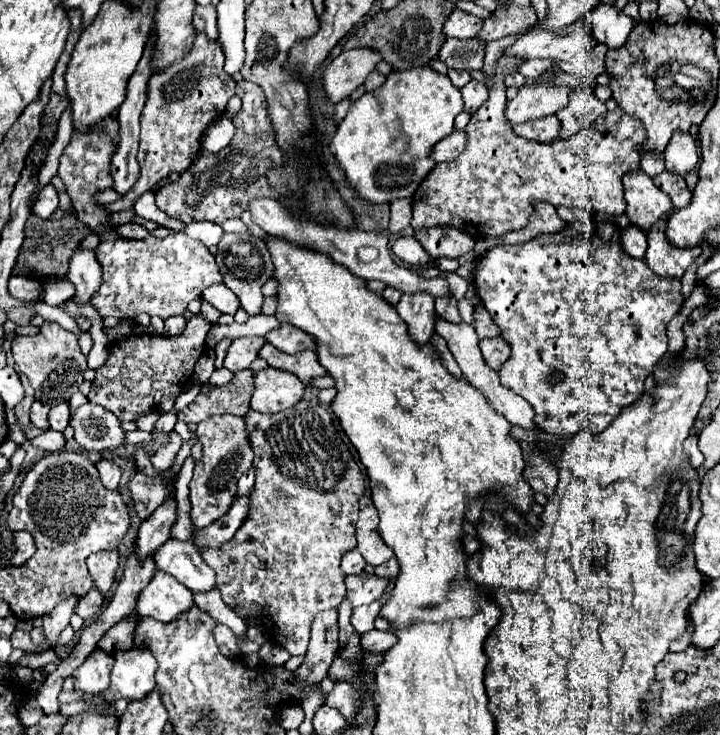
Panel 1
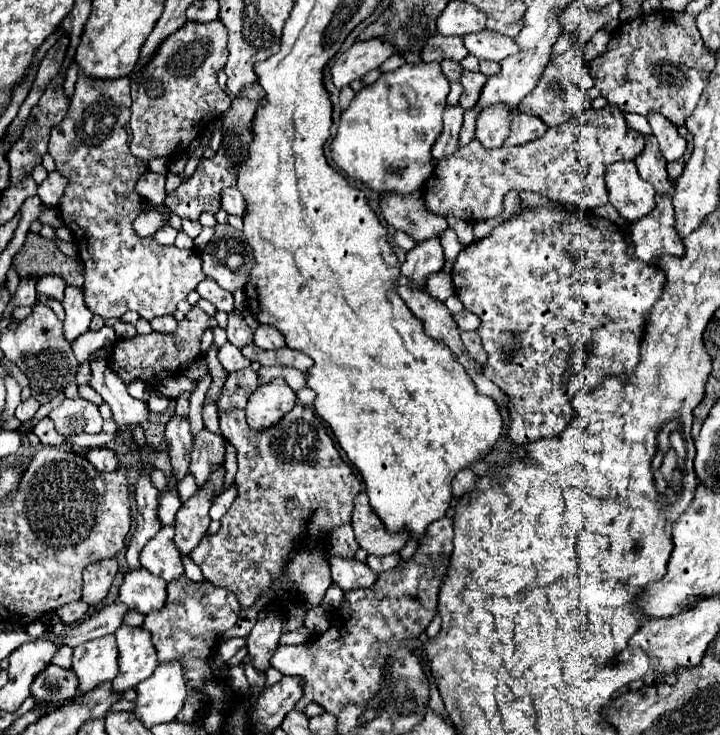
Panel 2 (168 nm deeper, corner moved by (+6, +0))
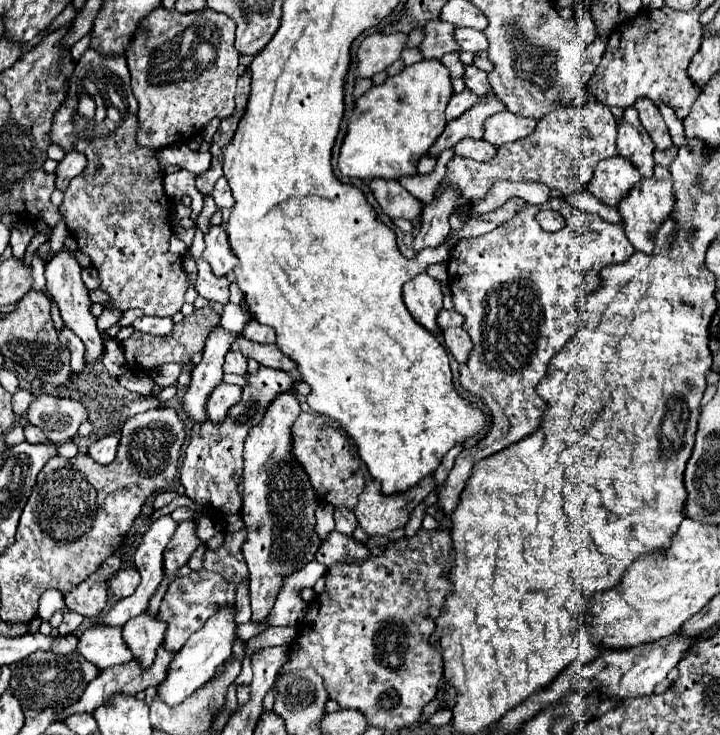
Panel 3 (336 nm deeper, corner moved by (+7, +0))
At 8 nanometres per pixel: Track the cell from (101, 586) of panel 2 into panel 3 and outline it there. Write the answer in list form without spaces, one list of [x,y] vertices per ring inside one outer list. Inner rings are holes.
[[[109,556],[91,578],[79,584],[75,590],[65,594],[65,606],[71,612],[83,614],[85,618],[95,618],[107,608],[107,584],[105,580],[121,568],[119,556]]]

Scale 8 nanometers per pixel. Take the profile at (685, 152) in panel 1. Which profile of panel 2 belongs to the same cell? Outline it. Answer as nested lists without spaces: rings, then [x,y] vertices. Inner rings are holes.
[[[650,114],[648,122],[660,144],[660,152],[668,162],[676,162],[686,154],[686,140],[676,132],[676,126],[660,114]]]

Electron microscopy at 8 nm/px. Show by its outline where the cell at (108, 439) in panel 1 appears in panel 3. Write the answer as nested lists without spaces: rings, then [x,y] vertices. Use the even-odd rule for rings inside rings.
[[[45,392],[37,394],[27,408],[27,422],[41,428],[49,442],[55,446],[69,442],[77,434],[79,424],[85,420],[87,412],[81,402]]]

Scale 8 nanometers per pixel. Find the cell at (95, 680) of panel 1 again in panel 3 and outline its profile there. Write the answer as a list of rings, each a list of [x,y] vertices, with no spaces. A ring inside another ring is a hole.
[[[97,624],[85,630],[79,638],[77,650],[99,670],[105,670],[107,666],[125,664],[133,658],[129,646],[121,638],[121,628],[107,624]]]

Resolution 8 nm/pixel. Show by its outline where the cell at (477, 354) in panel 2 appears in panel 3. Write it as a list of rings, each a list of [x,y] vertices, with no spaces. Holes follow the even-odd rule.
[[[445,328],[443,330],[443,340],[447,350],[453,354],[453,358],[463,364],[467,362],[469,354],[471,354],[471,338],[467,336],[467,332],[463,328]]]

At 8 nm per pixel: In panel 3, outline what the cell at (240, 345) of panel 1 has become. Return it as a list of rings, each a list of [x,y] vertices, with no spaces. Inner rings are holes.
[[[227,352],[227,358],[225,358],[225,364],[223,364],[223,372],[229,372],[229,374],[245,374],[247,372],[247,360],[243,354],[239,352]]]

